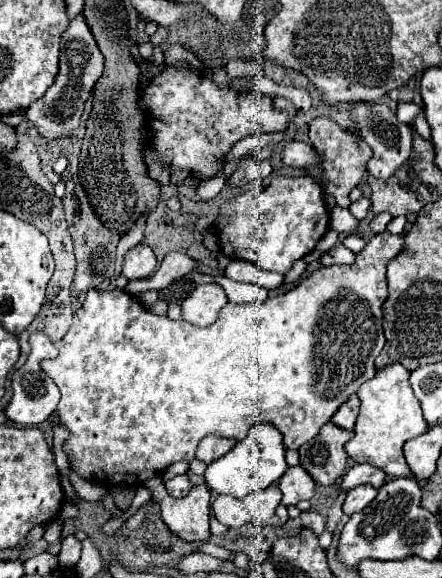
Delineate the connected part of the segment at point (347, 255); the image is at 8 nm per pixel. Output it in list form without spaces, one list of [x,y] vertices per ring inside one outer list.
[[[335,245],[331,251],[323,253],[319,257],[321,265],[349,265],[355,261],[355,253],[351,249],[347,249],[345,245]]]

